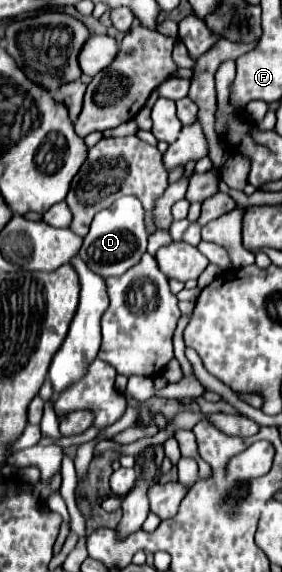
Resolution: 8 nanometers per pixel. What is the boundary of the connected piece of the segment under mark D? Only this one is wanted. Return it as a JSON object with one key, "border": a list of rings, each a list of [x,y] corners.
{"border":[[[123,196],[115,200],[111,208],[101,210],[89,228],[89,234],[83,240],[83,246],[79,250],[79,258],[101,278],[121,276],[125,274],[133,264],[139,262],[139,256],[147,250],[147,232],[143,226],[143,206],[135,196]]]}

